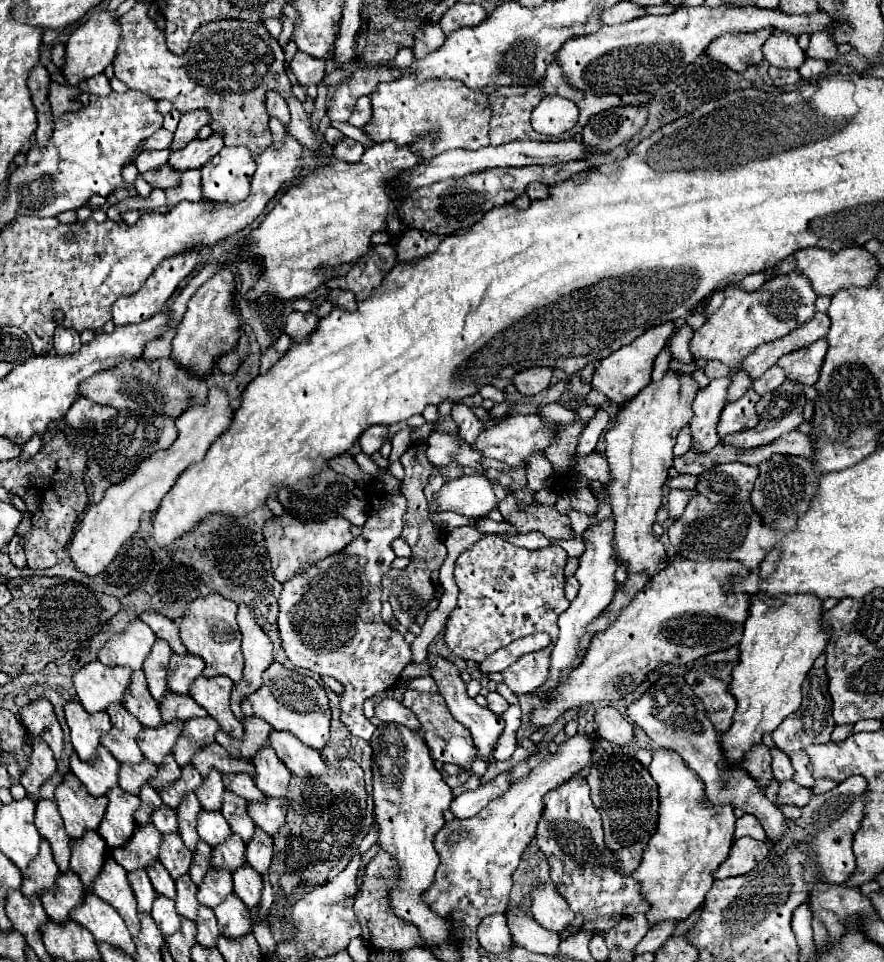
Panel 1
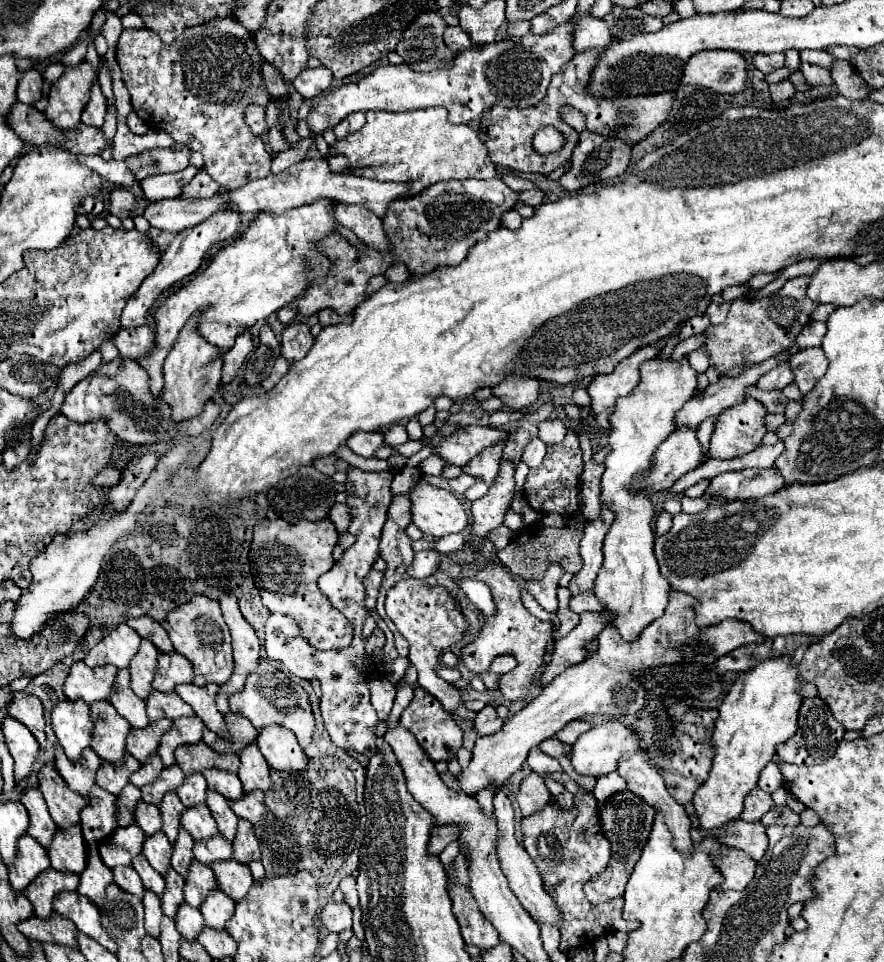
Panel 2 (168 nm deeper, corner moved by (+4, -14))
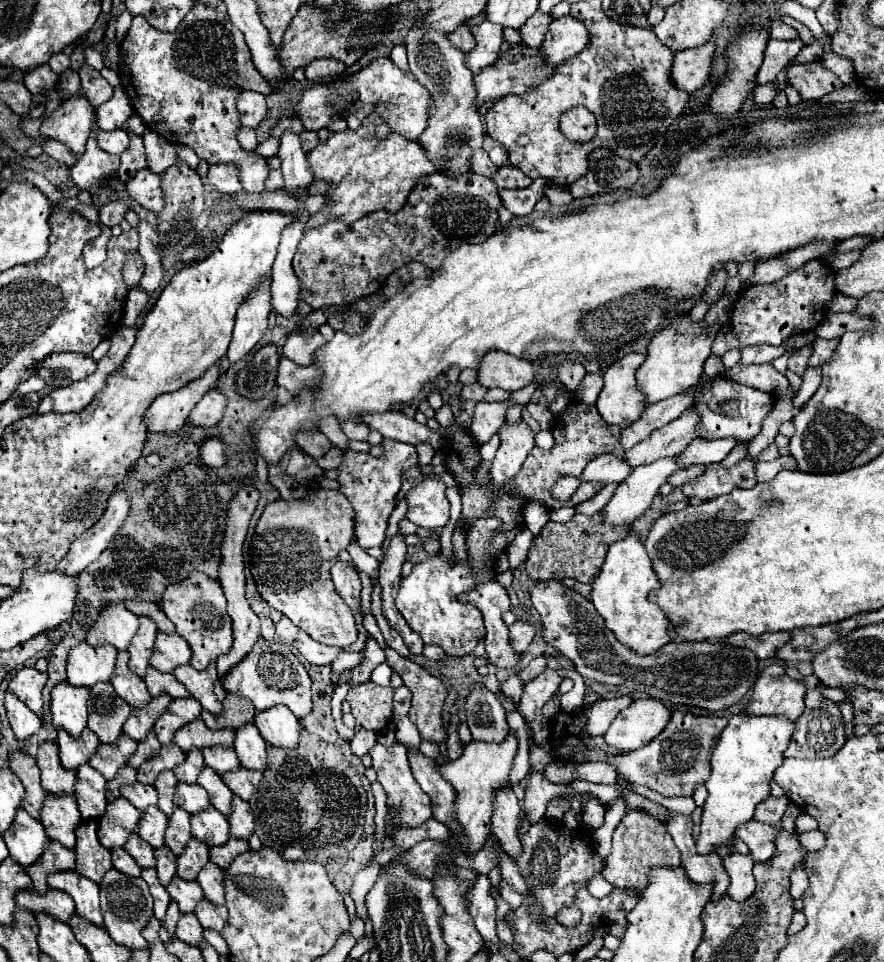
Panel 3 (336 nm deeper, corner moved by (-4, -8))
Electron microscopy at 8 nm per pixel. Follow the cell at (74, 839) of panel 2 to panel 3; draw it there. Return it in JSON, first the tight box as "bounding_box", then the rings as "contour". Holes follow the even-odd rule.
{"bounding_box":[40,794,80,848],"contour":[[[48,794],[40,810],[40,822],[48,838],[58,840],[66,848],[74,848],[74,830],[80,824],[76,798],[70,794]]]}

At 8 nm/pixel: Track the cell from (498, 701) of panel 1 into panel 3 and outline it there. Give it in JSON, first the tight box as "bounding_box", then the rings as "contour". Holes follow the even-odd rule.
{"bounding_box":[464,682,510,742],"contour":[[[476,682],[470,686],[470,694],[464,700],[464,714],[472,740],[504,742],[510,734],[500,700],[484,684]]]}

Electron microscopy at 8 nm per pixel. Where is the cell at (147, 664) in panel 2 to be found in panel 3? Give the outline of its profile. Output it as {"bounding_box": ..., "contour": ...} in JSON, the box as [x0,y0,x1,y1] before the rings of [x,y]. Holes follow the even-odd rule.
{"bounding_box":[128,616,158,676],"contour":[[[140,616],[138,620],[140,620],[140,628],[138,628],[138,632],[134,634],[134,638],[132,638],[130,646],[128,646],[128,654],[130,654],[128,666],[130,666],[130,670],[132,670],[134,674],[144,676],[144,670],[146,670],[148,664],[150,664],[148,660],[150,660],[150,656],[152,656],[152,648],[154,648],[154,640],[156,640],[158,628],[156,628],[156,624],[154,624],[150,618],[146,618],[146,616]]]}

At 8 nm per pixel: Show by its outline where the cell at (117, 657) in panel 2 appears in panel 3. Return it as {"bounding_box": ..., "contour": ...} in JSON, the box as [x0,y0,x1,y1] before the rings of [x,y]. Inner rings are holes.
{"bounding_box":[86,602,138,650],"contour":[[[110,602],[100,610],[98,620],[86,632],[86,642],[92,646],[112,644],[118,650],[126,650],[136,630],[138,630],[138,616],[126,610],[122,602],[120,604]]]}

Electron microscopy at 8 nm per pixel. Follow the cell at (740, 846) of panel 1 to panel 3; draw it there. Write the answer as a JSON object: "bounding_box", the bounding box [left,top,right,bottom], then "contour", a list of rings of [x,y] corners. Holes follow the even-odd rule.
{"bounding_box":[724,852,754,902],"contour":[[[738,852],[724,858],[724,868],[726,868],[728,876],[730,876],[728,896],[732,900],[744,902],[746,898],[752,896],[752,892],[754,892],[752,866],[754,866],[752,856],[744,856],[744,854],[738,854]]]}

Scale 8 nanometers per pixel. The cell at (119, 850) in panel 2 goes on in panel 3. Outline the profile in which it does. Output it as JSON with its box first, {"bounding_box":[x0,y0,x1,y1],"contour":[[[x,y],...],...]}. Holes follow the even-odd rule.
{"bounding_box":[98,798,140,850],"contour":[[[116,798],[108,802],[104,816],[98,820],[98,840],[108,850],[124,846],[126,838],[138,830],[140,810],[136,810],[128,800]]]}

